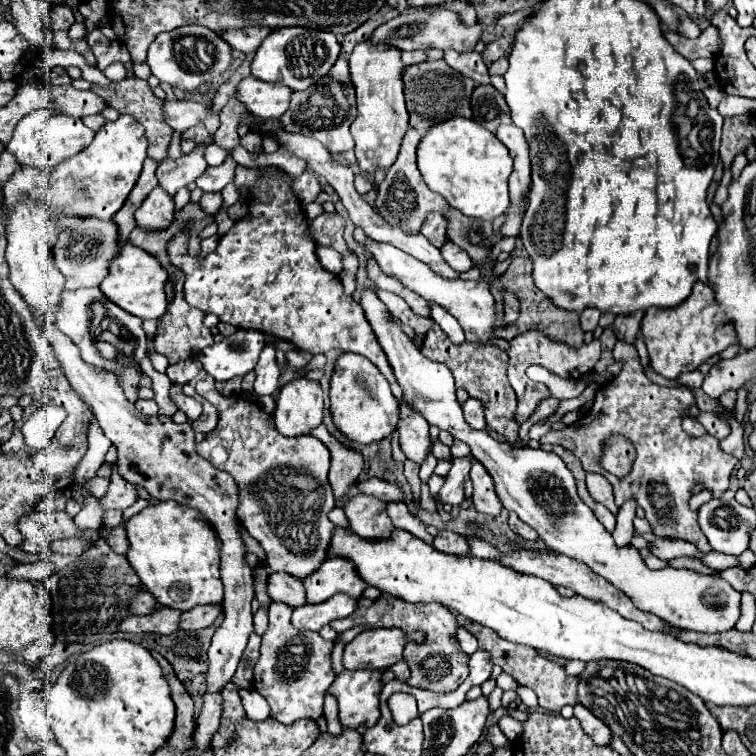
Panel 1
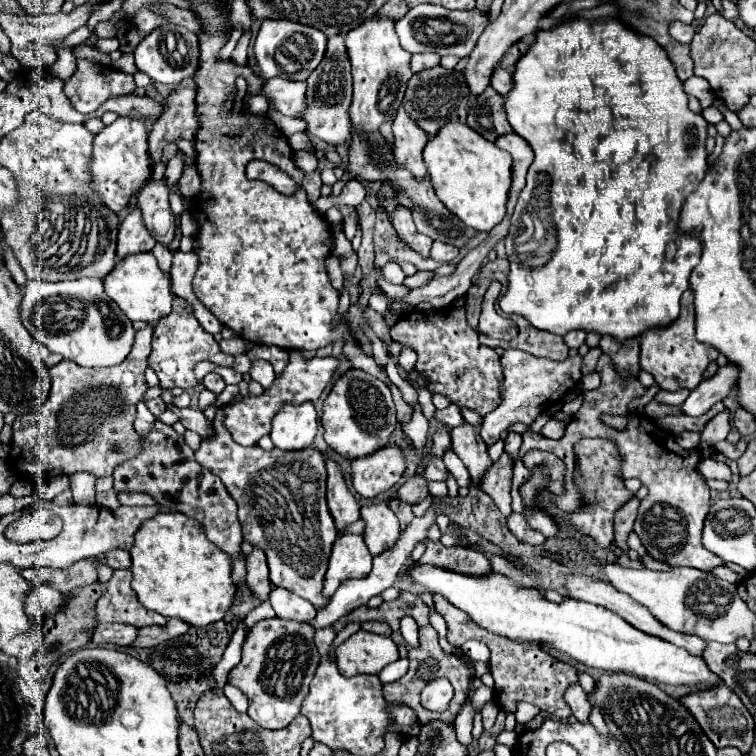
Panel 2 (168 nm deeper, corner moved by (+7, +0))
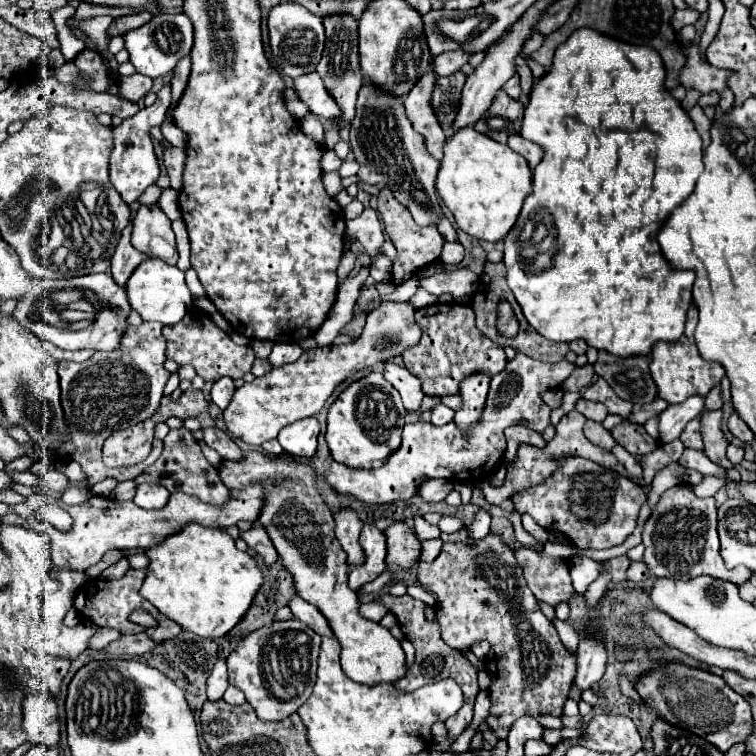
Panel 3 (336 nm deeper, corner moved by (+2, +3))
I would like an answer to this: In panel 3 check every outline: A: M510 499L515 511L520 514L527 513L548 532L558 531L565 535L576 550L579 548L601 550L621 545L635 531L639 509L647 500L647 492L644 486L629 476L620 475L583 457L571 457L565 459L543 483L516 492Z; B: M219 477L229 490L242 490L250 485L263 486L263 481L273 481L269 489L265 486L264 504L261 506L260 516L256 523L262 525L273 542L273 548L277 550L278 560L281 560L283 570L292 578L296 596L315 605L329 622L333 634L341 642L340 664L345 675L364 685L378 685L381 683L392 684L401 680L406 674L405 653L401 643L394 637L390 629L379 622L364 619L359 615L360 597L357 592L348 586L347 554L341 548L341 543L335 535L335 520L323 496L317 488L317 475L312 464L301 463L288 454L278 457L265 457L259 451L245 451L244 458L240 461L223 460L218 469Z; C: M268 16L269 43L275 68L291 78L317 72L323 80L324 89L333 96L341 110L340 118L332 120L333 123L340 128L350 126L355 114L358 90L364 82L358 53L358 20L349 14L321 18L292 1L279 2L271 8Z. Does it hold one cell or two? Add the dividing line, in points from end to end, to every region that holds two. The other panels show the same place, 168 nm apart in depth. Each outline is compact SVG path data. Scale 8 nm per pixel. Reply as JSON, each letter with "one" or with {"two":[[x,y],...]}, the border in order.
{"A":"one","B":"one","C":{"two":[[322,18],[325,39],[321,57],[314,68],[315,71]]}}

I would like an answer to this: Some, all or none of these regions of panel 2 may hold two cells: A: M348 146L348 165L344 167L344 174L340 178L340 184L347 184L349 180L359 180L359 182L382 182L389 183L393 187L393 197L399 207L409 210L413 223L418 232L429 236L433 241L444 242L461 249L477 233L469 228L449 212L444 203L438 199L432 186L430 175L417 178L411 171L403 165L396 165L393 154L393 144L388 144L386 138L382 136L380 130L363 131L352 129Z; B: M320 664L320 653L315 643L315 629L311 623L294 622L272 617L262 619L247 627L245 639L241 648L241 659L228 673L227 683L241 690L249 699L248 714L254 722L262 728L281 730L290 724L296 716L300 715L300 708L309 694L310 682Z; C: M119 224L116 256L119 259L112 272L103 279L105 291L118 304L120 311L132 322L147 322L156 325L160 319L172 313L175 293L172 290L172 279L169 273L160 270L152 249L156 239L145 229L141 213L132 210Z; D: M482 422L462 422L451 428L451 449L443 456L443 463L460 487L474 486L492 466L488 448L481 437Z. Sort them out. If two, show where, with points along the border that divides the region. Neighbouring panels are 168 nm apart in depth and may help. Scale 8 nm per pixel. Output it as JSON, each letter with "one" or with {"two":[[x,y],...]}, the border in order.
{"A":"one","B":"one","C":{"two":[[150,253],[143,251],[119,259]]},"D":{"two":[[450,449],[466,466],[469,476],[474,483]]}}

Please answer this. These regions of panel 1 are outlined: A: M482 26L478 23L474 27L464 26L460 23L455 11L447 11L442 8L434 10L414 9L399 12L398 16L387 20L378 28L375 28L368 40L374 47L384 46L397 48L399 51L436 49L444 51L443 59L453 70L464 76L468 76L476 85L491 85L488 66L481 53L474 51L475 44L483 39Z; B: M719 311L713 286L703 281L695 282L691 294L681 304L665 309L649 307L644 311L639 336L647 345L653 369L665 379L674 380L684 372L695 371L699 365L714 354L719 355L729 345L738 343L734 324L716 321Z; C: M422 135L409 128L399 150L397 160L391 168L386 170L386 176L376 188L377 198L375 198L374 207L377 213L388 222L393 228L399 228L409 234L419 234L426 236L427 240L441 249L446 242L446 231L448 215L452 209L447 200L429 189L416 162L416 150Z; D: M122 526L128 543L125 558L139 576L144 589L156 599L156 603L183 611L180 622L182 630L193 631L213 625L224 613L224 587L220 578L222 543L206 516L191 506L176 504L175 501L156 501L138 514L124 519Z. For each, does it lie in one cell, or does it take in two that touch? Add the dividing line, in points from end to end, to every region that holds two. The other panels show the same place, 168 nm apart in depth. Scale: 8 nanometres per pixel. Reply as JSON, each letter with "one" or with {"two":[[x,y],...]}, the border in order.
{"A":{"two":[[444,51],[450,48],[457,51],[473,51]]},"B":"one","C":{"two":[[445,217],[437,211],[432,212],[426,218],[420,232]]},"D":{"two":[[221,603],[195,605],[183,611]]}}

